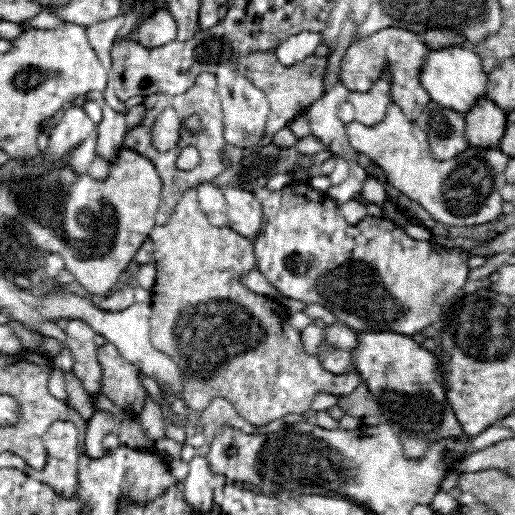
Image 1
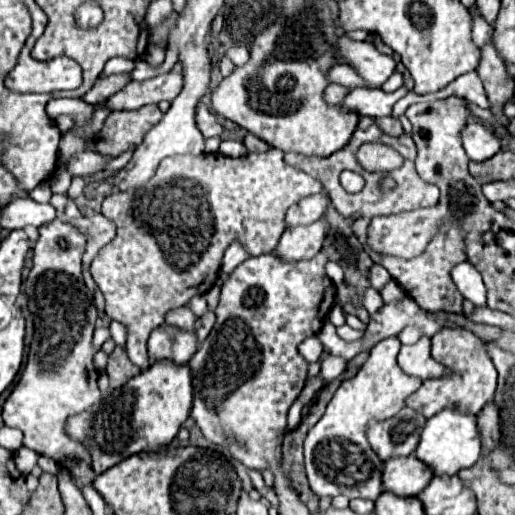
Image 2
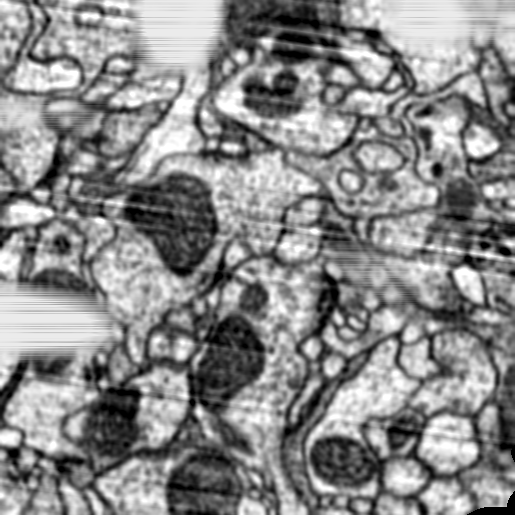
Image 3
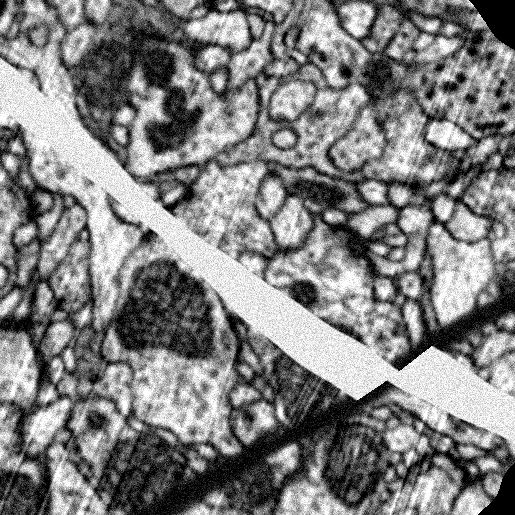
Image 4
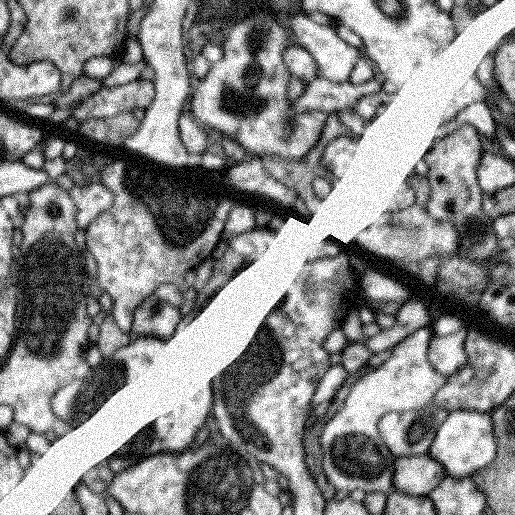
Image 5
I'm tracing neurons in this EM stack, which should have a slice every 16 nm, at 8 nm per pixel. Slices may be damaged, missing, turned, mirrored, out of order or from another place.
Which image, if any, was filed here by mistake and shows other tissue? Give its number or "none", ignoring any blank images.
none

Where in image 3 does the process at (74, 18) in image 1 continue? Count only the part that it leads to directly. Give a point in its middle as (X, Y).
(500, 88)

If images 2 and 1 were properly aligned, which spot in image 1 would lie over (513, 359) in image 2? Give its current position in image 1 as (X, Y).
(376, 10)

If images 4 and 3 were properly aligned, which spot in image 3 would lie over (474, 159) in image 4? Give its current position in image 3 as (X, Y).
(471, 317)

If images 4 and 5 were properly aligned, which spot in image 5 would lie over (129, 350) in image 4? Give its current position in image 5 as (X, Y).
(125, 191)

